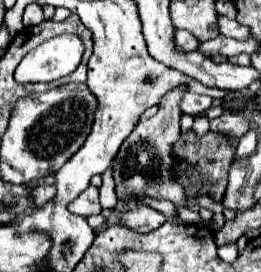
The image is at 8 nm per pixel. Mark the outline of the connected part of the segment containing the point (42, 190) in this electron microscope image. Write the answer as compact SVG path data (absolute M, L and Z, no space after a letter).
M38 184L36 188L32 188L28 199L32 201L35 206L42 206L46 200L50 200L50 196L54 196L54 186Z

